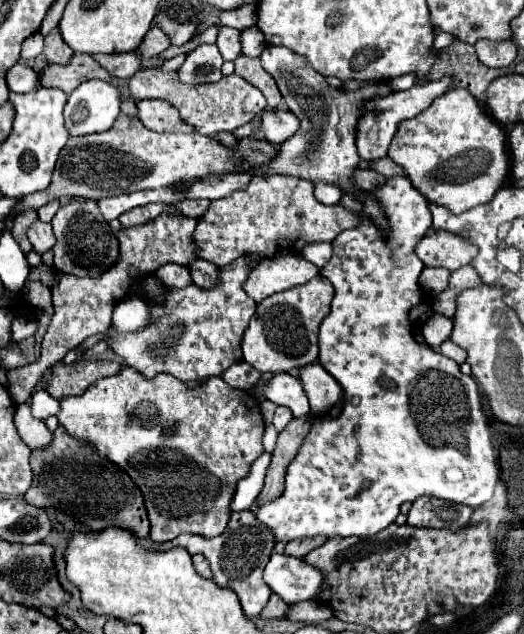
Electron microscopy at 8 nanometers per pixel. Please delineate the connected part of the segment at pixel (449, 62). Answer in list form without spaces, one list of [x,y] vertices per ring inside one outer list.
[[[454,42],[452,46],[444,48],[442,54],[438,56],[438,62],[434,62],[434,70],[430,70],[430,80],[438,80],[446,74],[454,74],[452,88],[466,88],[470,94],[480,98],[480,94],[486,92],[486,88],[494,78],[508,74],[508,68],[496,70],[482,66],[482,74],[480,74],[480,60],[476,56],[474,46],[464,42]]]

